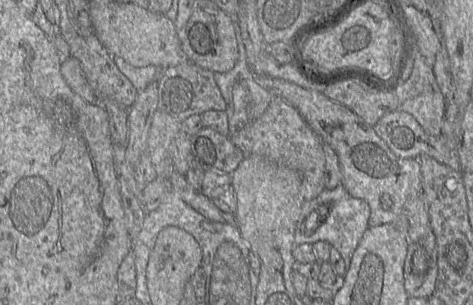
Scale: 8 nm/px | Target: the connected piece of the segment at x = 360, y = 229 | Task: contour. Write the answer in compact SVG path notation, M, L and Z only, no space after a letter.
M342 185L334 189L325 188L316 198L303 201L295 229L294 247L318 241L328 242L340 253L348 269L360 239L369 227L369 217L368 203L352 197Z

